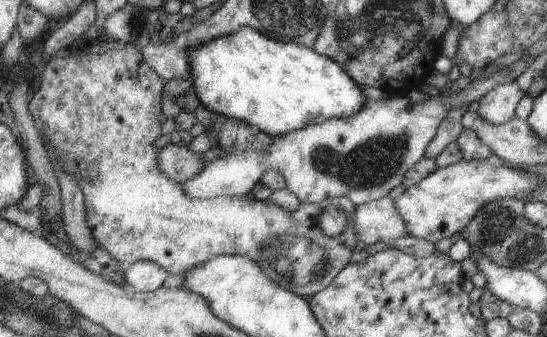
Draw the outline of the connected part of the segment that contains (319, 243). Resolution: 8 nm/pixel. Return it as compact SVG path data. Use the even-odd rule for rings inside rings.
M124 45L115 50L102 52L102 54L91 54L85 51L76 54L76 56L71 56L67 53L63 53L62 55L55 55L49 63L45 65L45 72L40 79L41 86L31 94L30 112L32 112L32 115L35 117L37 128L40 130L46 146L48 146L48 148L55 147L57 149L59 155L65 160L67 169L71 171L73 176L79 181L80 187L85 195L87 223L93 233L93 237L98 242L97 244L120 264L128 266L138 260L148 260L166 269L168 275L178 275L190 271L192 268L198 267L219 255L244 256L260 265L268 278L274 281L276 285L282 286L282 288L286 288L286 290L290 290L290 292L294 292L297 296L302 296L308 303L311 302L310 298L312 298L316 292L327 288L328 284L336 277L336 274L348 264L350 250L352 250L352 244L354 244L351 216L355 206L352 205L350 200L347 200L346 197L326 198L320 204L301 203L293 212L287 212L267 202L267 200L257 201L254 198L243 198L241 196L220 196L212 199L191 198L183 194L183 189L180 189L180 183L168 180L163 173L159 172L158 165L156 165L155 162L159 150L155 149L152 143L153 140L161 134L160 128L165 121L161 114L160 106L165 82L155 73L155 70L152 69L150 65L146 64L140 52L135 50L134 47ZM328 207L344 210L348 219L348 225L342 232L334 237L325 236L318 227L319 215L322 215L322 212Z

